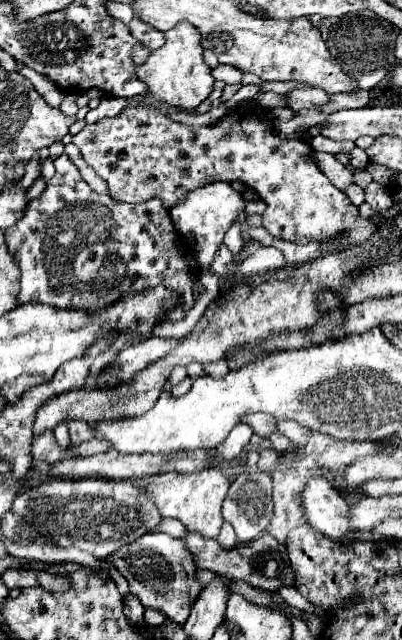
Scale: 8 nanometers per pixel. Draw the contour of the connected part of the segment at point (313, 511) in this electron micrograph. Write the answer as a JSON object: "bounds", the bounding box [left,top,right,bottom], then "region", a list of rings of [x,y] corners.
{"bounds":[299,478,351,542],"region":[[[311,478],[301,490],[299,500],[307,524],[327,538],[341,542],[351,532],[347,524],[347,500],[325,478]]]}

